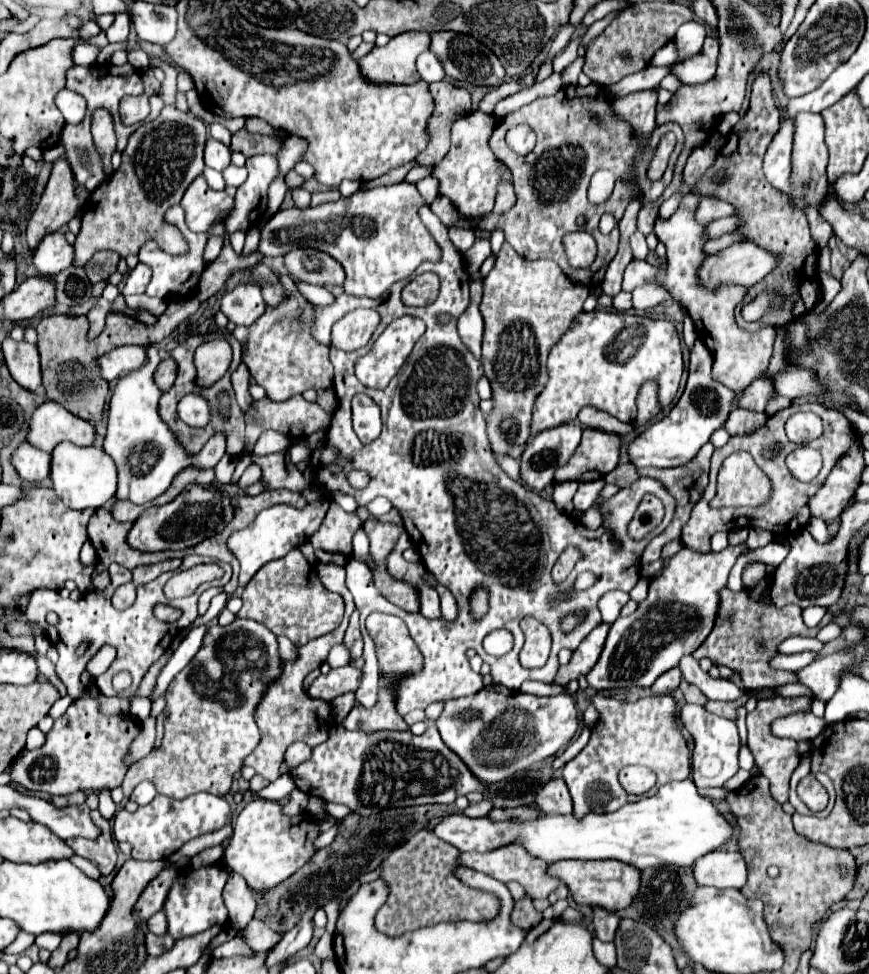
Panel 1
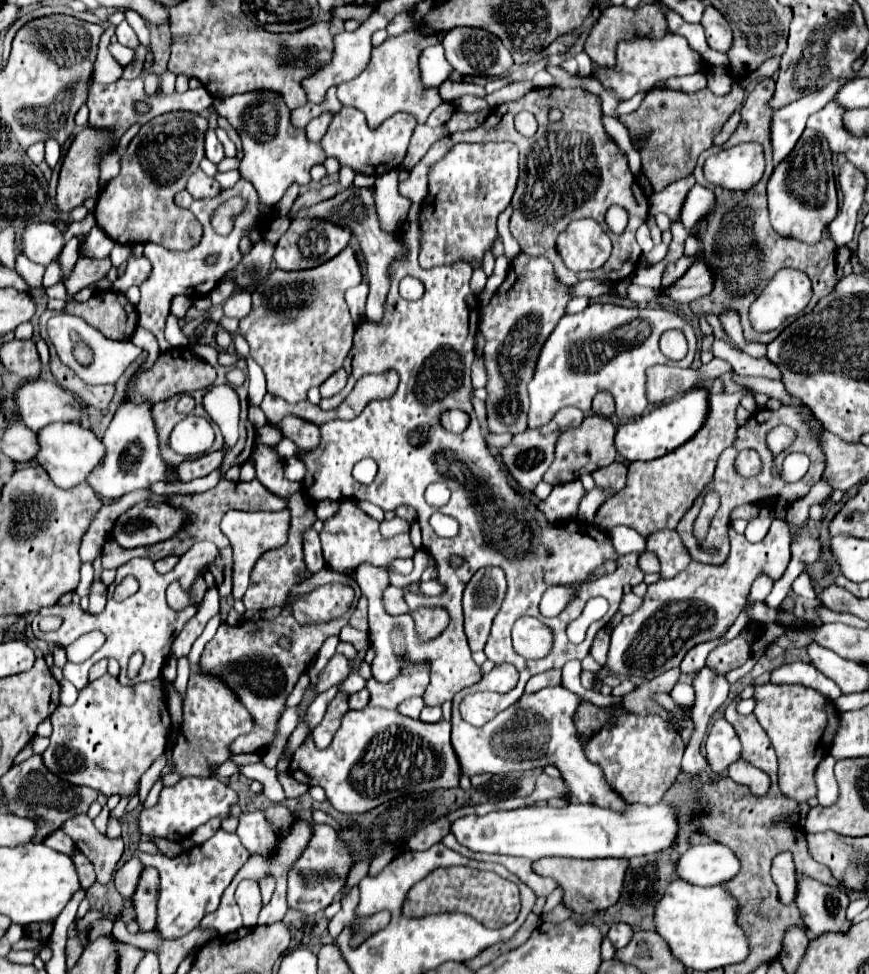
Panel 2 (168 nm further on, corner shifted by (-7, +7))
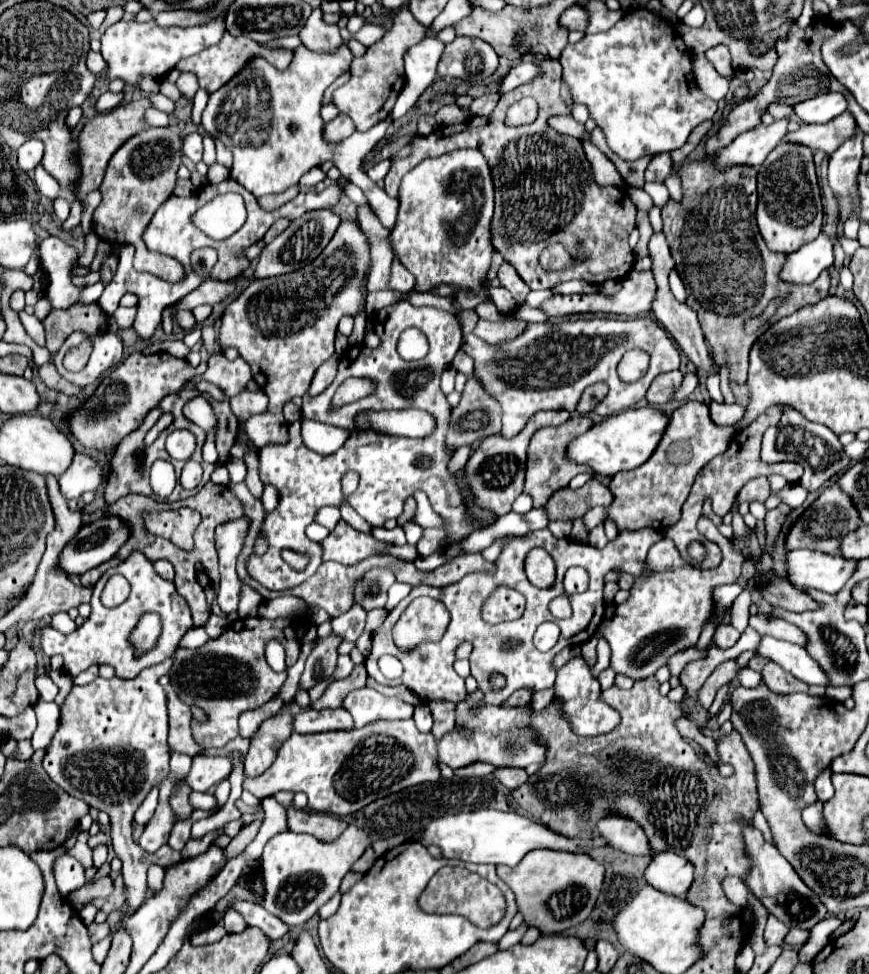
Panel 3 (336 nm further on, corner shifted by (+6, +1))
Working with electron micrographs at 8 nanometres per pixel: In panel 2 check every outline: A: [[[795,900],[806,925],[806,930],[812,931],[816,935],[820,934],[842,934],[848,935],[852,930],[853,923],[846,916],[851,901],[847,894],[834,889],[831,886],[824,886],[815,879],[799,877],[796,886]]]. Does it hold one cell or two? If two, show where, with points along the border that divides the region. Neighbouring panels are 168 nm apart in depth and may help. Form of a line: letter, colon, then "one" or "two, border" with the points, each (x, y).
A: one

